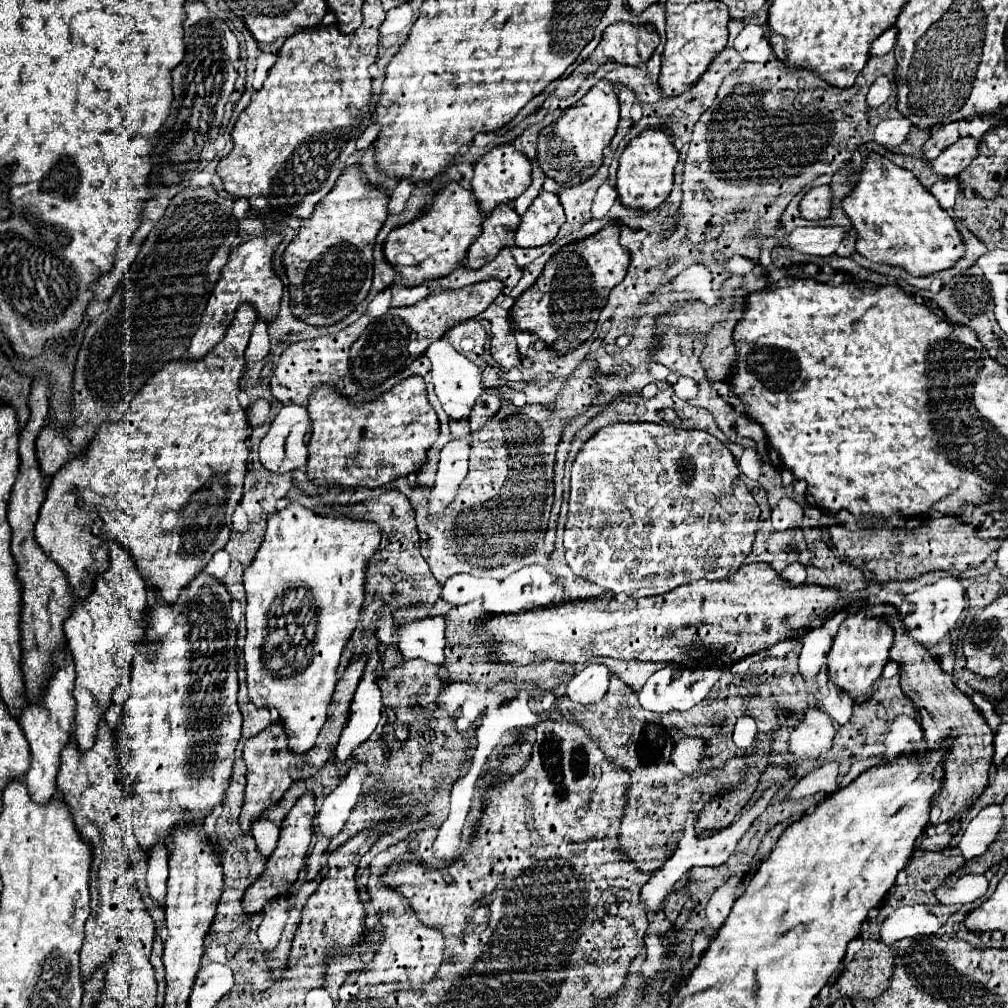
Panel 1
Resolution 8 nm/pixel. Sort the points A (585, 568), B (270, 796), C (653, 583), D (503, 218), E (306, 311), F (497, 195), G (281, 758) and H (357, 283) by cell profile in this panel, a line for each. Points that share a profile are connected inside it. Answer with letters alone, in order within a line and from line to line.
A C
B G
D
E H
F

